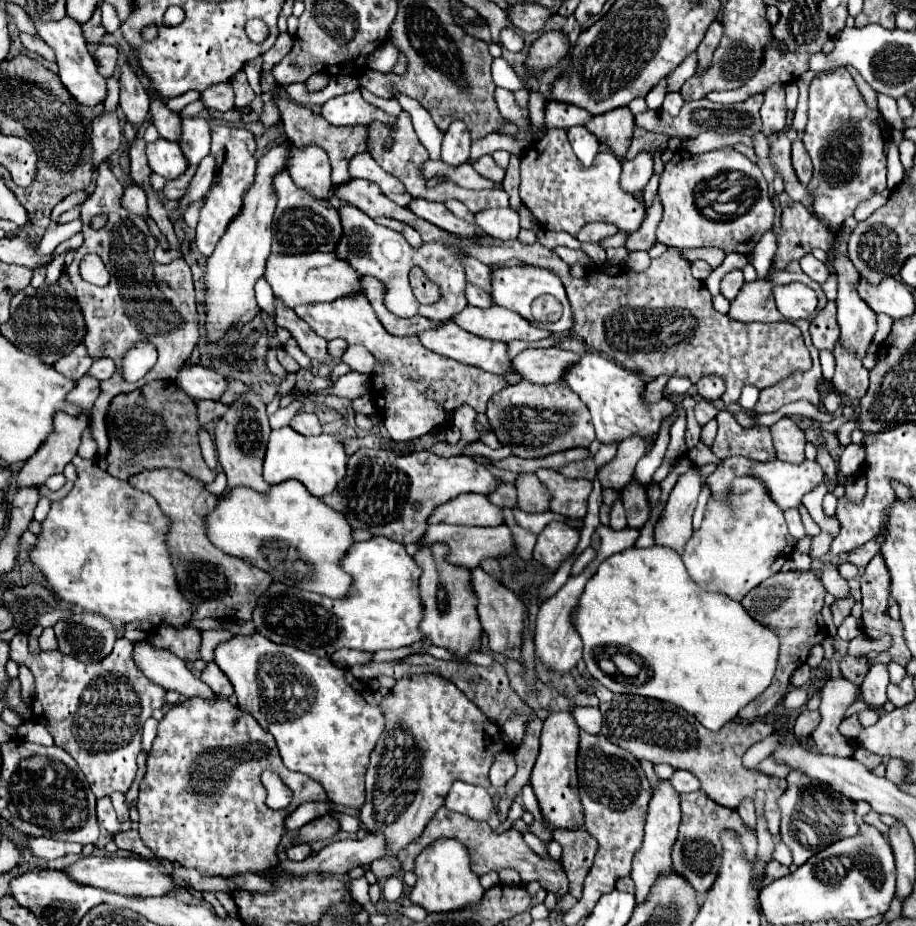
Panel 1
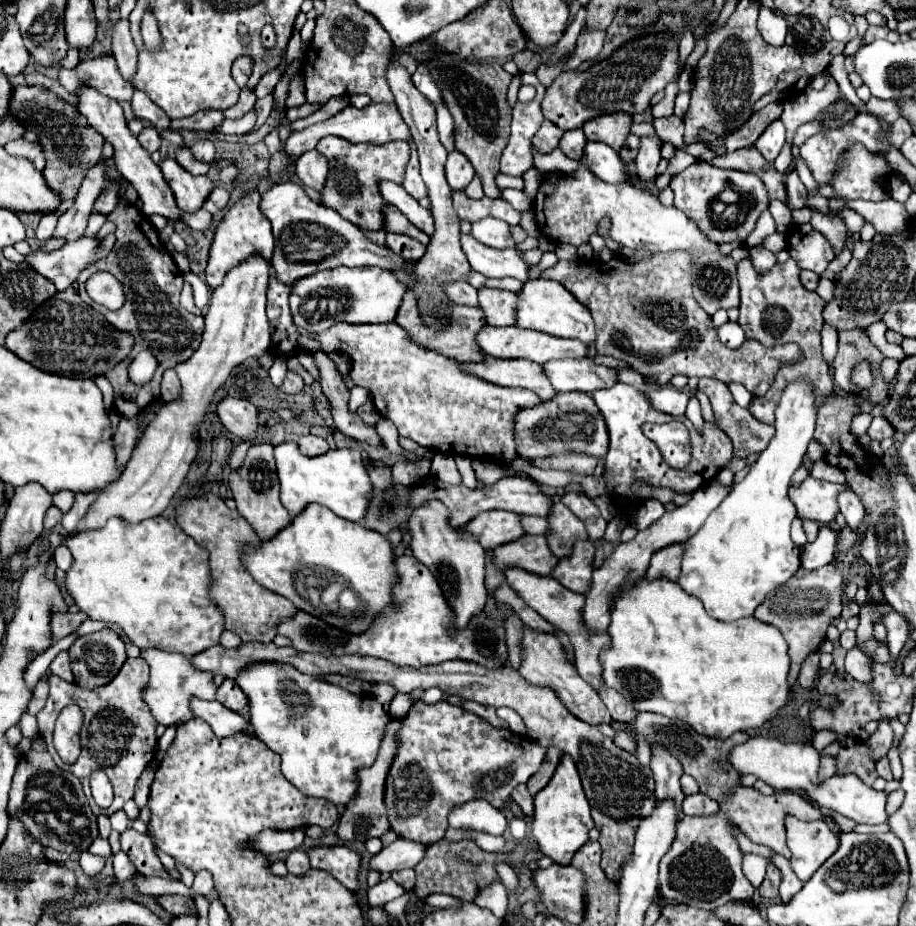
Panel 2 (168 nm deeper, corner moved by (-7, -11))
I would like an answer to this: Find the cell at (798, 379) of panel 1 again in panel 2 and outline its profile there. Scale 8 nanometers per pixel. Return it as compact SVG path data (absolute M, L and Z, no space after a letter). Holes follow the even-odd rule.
M743 258L737 264L737 270L739 270L739 286L741 286L741 298L743 298L741 316L737 322L745 330L745 338L757 340L763 346L795 342L795 344L799 344L803 356L809 356L799 362L793 362L793 366L781 366L779 372L775 374L771 390L767 390L765 396L753 396L753 400L749 404L749 412L757 420L761 420L765 424L773 424L775 422L773 412L777 408L781 392L787 386L787 382L795 380L797 376L809 376L815 382L817 400L833 396L833 382L829 376L829 366L821 354L821 336L819 336L821 326L823 326L821 312L825 308L825 302L815 292L807 292L801 286L801 282L799 282L801 268L795 264L795 260L789 258L783 264L775 264L767 272L757 272L751 258Z

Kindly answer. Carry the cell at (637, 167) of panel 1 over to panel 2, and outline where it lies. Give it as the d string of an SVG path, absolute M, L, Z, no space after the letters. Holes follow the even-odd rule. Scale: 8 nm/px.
M641 138L635 166L637 166L637 176L643 184L655 180L657 176L657 164L661 160L661 144L663 142L659 138Z

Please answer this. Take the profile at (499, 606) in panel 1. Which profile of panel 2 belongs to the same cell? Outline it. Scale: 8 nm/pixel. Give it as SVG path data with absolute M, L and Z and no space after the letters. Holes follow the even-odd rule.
M525 628L525 636L523 636L523 662L521 662L521 668L519 668L519 674L535 684L535 686L549 686L557 692L557 696L561 698L561 702L565 704L565 708L577 716L579 720L587 722L587 724L593 724L593 726L599 726L599 724L611 724L613 718L611 714L607 714L599 694L593 690L593 686L589 686L575 670L575 664L573 660L569 658L567 650L561 646L561 642L555 638L555 636L549 636L549 634L541 634L541 632L535 632L531 628Z

